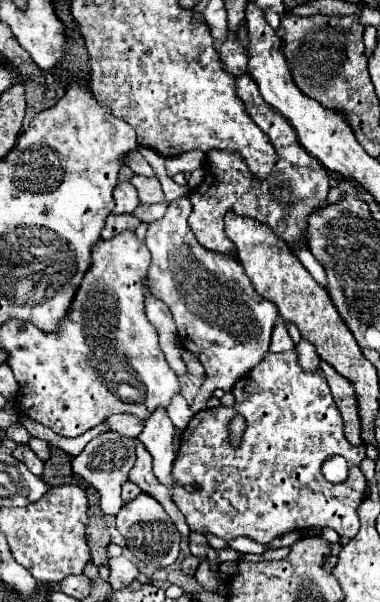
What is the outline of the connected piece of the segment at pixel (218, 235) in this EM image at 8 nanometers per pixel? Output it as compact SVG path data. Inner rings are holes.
M251 75L237 77L237 95L243 99L247 113L251 119L269 135L271 143L275 145L275 151L279 155L275 169L265 181L257 181L241 155L231 151L213 151L207 155L207 177L199 185L199 189L191 191L191 203L193 213L189 217L189 227L195 233L197 241L211 249L221 253L235 255L235 245L227 239L223 229L223 217L229 209L233 209L241 217L253 217L263 223L267 223L285 243L293 245L295 239L305 241L305 229L307 229L307 215L313 213L313 209L325 207L325 197L329 191L329 175L327 169L311 157L305 149L301 149L301 143L295 137L295 129L285 121L277 109L273 109L259 93L257 83Z

